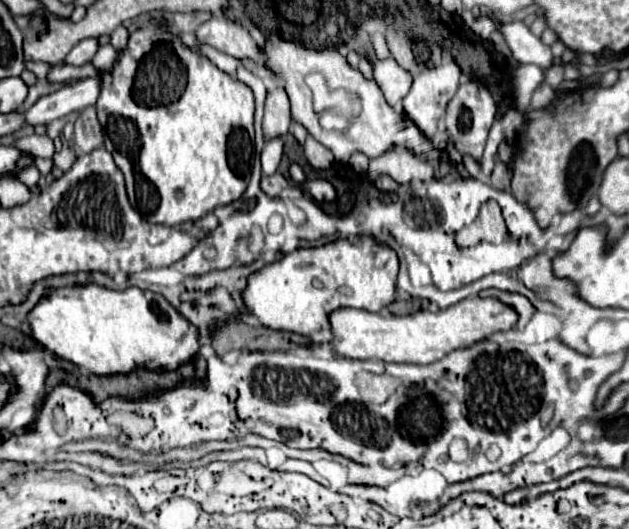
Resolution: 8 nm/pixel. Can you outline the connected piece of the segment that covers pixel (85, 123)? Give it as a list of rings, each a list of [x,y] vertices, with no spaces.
[[[93,106],[85,108],[75,122],[75,148],[85,154],[103,146],[103,128],[99,126],[97,112]]]

